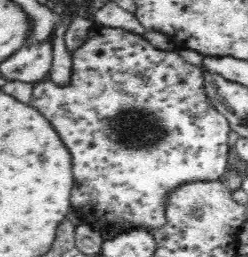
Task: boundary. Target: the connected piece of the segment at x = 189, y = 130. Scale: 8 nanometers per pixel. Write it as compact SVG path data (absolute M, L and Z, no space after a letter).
M93 23L87 32L87 39L80 47L72 51L72 68L71 83L67 87L61 87L51 81L37 83L33 87L31 105L35 109L39 109L47 117L47 121L51 121L55 131L63 137L63 143L71 149L73 169L75 169L75 179L77 179L75 197L71 197L71 203L83 209L83 211L78 211L81 213L79 217L81 217L83 223L97 225L99 228L102 225L106 228L111 222L117 222L123 228L123 231L129 231L134 227L142 227L147 230L160 226L164 224L164 199L169 190L186 181L219 180L224 175L228 167L227 159L229 159L230 151L227 144L228 133L231 130L228 119L207 101L200 69L185 61L185 58L177 52L167 51L167 49L159 46L157 48L151 45L142 35Z

